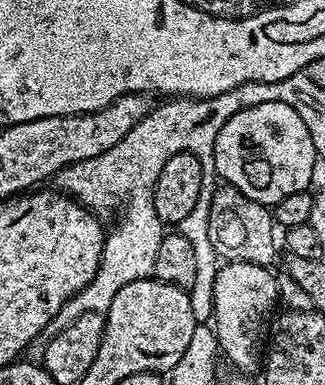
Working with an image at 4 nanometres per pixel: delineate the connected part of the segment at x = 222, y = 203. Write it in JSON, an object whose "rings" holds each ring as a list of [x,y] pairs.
{"rings":[[[224,184],[213,189],[212,199],[210,200],[210,244],[214,244],[217,255],[225,263],[245,262],[246,264],[256,264],[264,267],[271,267],[272,261],[276,258],[276,246],[278,250],[278,238],[272,235],[274,231],[274,219],[272,211],[267,206],[258,204],[254,200],[250,200],[246,196],[242,196],[242,192],[238,192],[238,188]]]}

